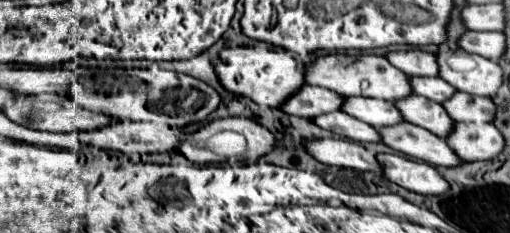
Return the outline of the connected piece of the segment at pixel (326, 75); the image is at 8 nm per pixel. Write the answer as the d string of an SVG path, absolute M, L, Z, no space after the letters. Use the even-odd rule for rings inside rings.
M345 54L323 56L305 70L305 82L311 86L329 88L333 92L339 92L341 96L365 96L365 98L381 98L389 102L403 100L405 96L413 94L409 76L401 72L399 68L395 68L393 64L389 64L385 56L373 56L373 54L361 54L357 58L347 58ZM381 88L387 88L387 90L381 90Z

